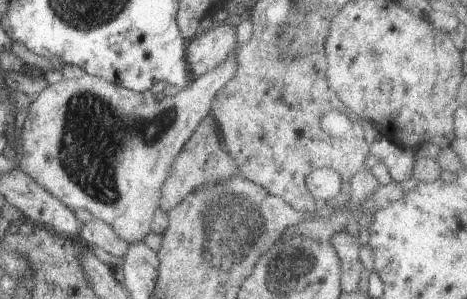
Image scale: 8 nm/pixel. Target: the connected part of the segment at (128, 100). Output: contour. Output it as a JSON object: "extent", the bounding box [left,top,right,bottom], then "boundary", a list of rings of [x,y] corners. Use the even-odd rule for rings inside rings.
{"extent":[17,52,238,245],"boundary":[[[236,52],[225,60],[218,68],[200,75],[193,77],[191,82],[186,88],[179,90],[178,94],[166,96],[161,101],[157,101],[152,94],[151,90],[146,92],[136,92],[130,89],[122,88],[118,84],[108,82],[103,78],[85,74],[83,78],[79,79],[65,79],[60,77],[57,82],[50,82],[47,88],[39,95],[33,97],[33,102],[29,106],[29,114],[21,128],[20,136],[20,161],[17,168],[21,170],[27,177],[30,177],[38,186],[47,190],[54,198],[57,198],[64,206],[67,206],[71,211],[79,210],[80,208],[89,211],[95,219],[100,219],[102,222],[109,224],[115,235],[122,239],[127,245],[142,242],[149,234],[151,229],[151,222],[153,222],[154,212],[160,208],[163,184],[169,177],[171,168],[173,167],[175,158],[179,152],[185,147],[187,140],[197,131],[197,126],[212,113],[212,101],[215,99],[217,92],[221,87],[234,78],[236,69],[238,68],[236,62]]]}

